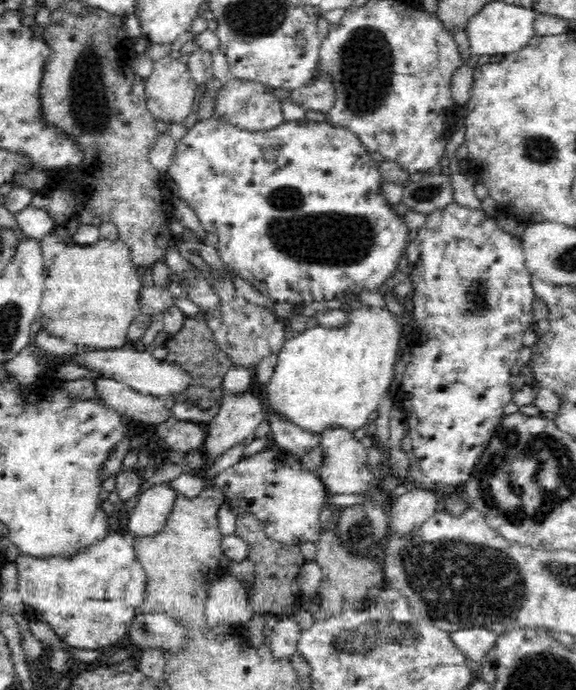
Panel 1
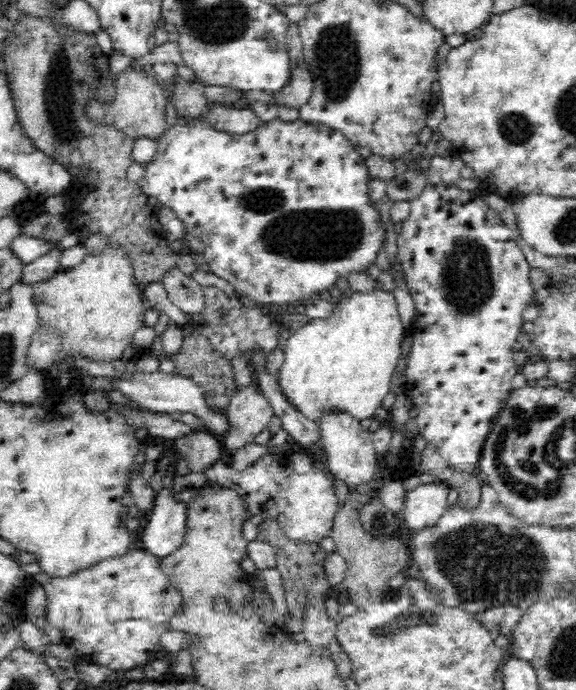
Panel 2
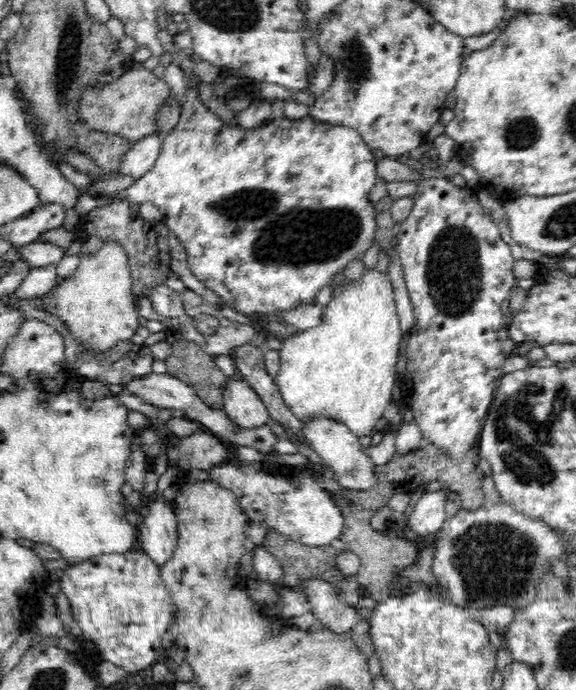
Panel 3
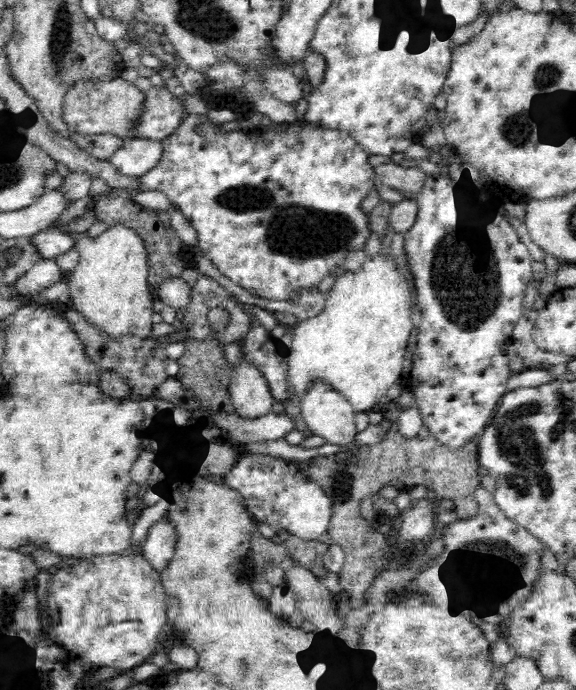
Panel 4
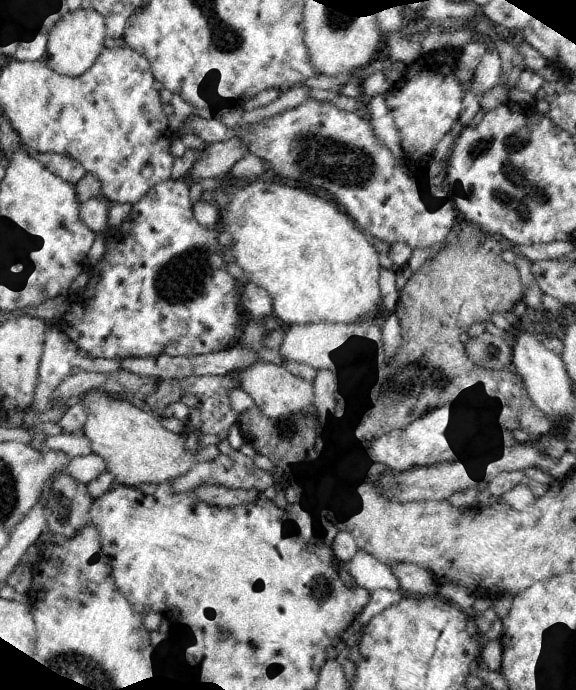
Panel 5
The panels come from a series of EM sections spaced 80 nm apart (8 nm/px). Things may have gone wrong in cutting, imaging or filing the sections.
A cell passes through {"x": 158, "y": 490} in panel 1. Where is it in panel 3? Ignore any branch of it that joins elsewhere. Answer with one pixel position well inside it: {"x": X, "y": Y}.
{"x": 158, "y": 536}

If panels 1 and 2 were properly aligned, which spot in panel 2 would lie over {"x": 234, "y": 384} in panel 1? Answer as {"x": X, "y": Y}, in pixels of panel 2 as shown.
{"x": 239, "y": 390}

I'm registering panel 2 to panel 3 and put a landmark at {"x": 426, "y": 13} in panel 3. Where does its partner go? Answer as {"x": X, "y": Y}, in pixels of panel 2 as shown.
{"x": 410, "y": 9}

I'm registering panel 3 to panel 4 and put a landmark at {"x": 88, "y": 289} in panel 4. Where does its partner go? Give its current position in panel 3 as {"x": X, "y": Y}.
{"x": 82, "y": 297}

